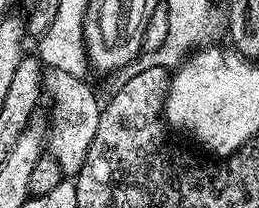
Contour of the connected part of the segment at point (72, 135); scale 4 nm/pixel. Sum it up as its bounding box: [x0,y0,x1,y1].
[45,69,103,175]

